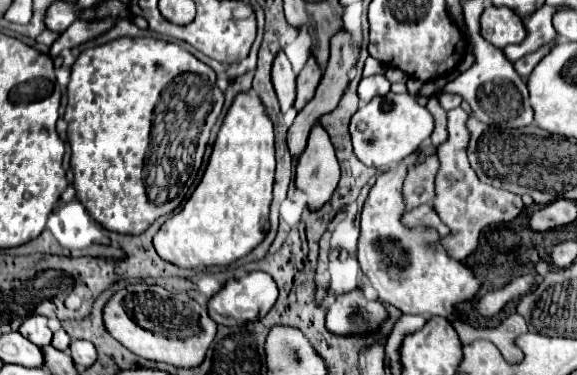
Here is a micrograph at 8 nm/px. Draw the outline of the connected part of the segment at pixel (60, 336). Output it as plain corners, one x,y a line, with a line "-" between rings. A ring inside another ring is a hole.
59,328
59,330
53,334
51,346
55,346
57,350
63,350
63,352
67,352
67,350
69,350
69,342
71,342
71,338
67,336
67,332
65,332
63,328

